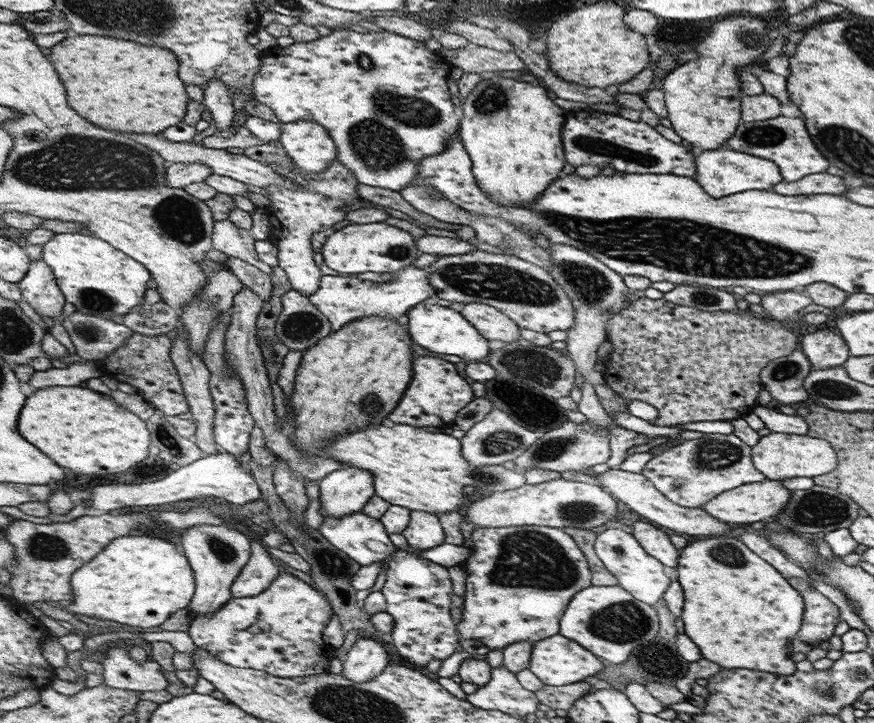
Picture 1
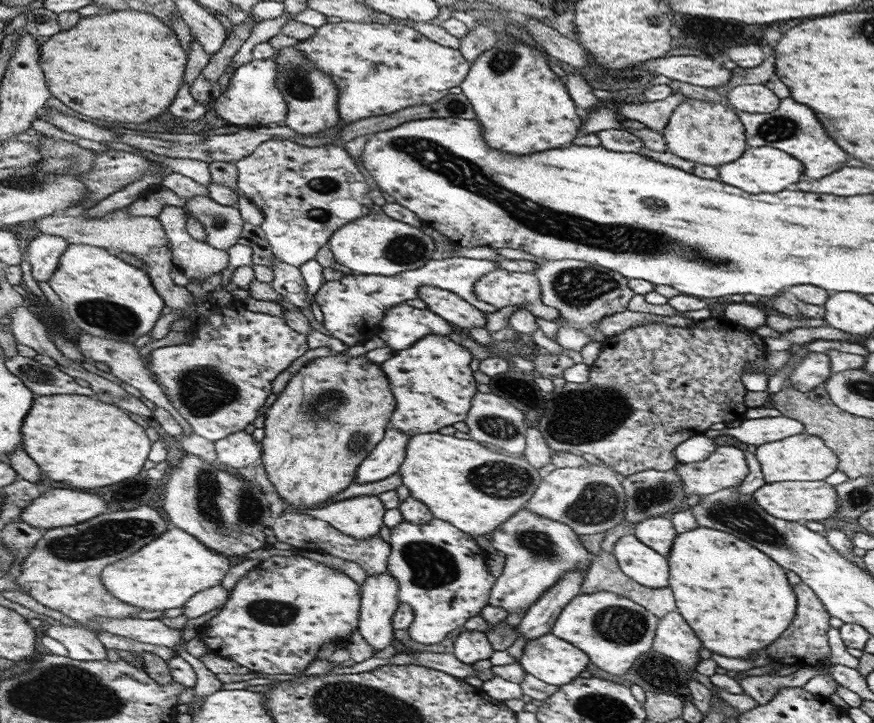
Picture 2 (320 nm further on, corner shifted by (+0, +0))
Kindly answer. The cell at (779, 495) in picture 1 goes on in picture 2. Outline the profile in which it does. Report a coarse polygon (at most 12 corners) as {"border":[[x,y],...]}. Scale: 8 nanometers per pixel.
{"border":[[826,481],[766,483],[753,493],[771,516],[806,522],[838,511]]}

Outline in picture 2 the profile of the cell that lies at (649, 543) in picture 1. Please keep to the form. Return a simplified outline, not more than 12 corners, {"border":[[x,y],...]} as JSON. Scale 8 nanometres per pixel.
{"border":[[671,519],[636,523],[632,534],[669,557],[678,533]]}

